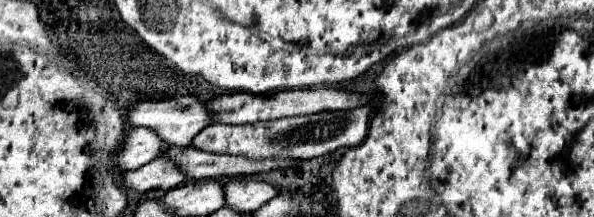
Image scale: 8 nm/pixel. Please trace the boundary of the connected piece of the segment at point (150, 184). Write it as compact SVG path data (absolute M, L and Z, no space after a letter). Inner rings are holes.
M155 158L147 162L145 166L125 172L123 174L123 186L135 192L147 192L147 190L171 190L179 184L183 184L185 178L177 174L175 166L171 162L163 162L163 158Z

